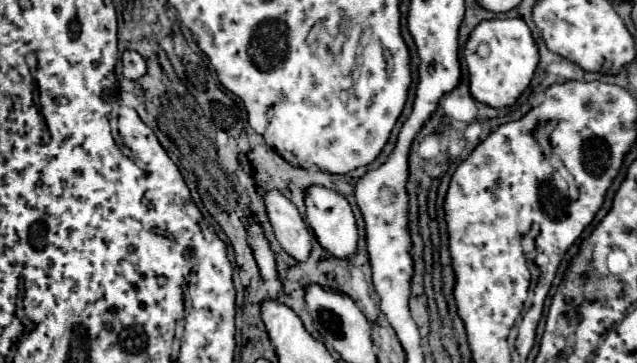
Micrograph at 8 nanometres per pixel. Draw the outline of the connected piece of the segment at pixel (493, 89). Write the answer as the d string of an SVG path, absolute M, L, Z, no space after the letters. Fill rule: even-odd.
M521 18L483 20L471 32L467 46L463 50L463 56L469 68L469 82L471 82L473 98L493 108L513 106L517 98L531 84L533 72L539 64L539 48L533 40L529 26ZM485 44L487 44L487 52L483 50Z

